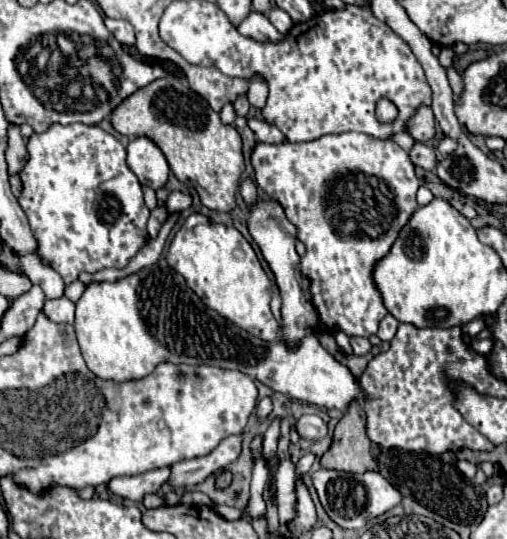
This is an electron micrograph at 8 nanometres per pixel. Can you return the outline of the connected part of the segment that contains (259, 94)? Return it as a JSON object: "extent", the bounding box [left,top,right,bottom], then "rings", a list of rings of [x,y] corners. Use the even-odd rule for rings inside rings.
{"extent":[247,75,269,109],"rings":[[[259,75],[251,77],[249,81],[251,81],[251,83],[249,83],[249,91],[247,91],[249,103],[251,103],[253,107],[261,109],[261,107],[265,105],[265,101],[267,101],[267,93],[269,93],[267,83],[265,83],[265,79],[263,79],[263,77],[259,77]]]}

